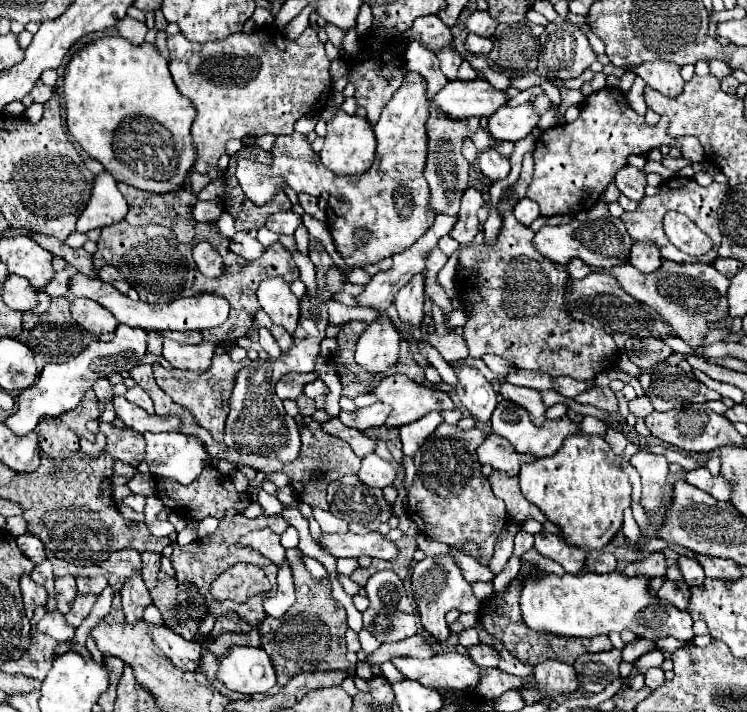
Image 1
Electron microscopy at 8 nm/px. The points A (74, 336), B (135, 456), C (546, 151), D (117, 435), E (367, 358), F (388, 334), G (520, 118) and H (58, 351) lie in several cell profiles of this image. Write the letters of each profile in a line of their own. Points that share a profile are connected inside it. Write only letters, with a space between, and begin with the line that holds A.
A H
B D
C
E F
G

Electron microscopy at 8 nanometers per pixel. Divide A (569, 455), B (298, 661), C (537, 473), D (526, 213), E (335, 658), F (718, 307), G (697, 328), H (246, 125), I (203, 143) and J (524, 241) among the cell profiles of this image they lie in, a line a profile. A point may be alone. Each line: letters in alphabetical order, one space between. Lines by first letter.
A C
B E
D
F G
H I
J

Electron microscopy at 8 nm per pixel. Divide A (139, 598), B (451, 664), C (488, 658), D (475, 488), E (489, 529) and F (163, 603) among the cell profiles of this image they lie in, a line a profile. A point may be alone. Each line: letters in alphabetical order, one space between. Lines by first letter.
A
B
C
D E
F

